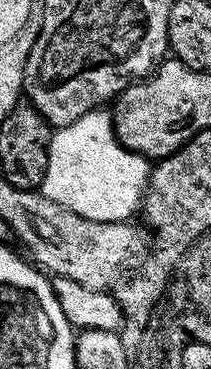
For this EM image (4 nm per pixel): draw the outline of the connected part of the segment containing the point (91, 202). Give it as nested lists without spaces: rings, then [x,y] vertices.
[[[96,109],[52,134],[41,190],[49,201],[57,201],[89,221],[122,223],[140,210],[148,174],[148,160],[119,143],[112,112]]]

